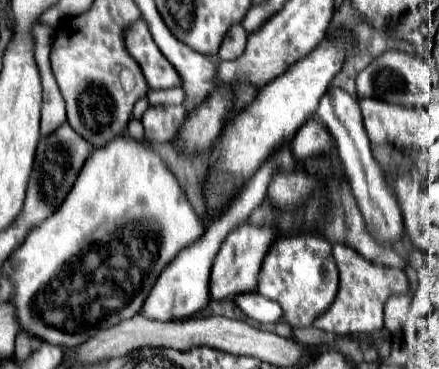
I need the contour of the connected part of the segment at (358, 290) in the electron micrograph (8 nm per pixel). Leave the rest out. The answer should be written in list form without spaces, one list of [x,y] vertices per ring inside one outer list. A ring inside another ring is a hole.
[[[335,244],[333,256],[339,266],[339,294],[331,304],[331,308],[325,314],[321,314],[313,322],[313,326],[341,336],[355,334],[355,332],[365,332],[365,334],[379,332],[383,328],[383,306],[387,298],[409,292],[407,274],[401,268],[387,268],[387,266],[373,264],[345,244]]]

